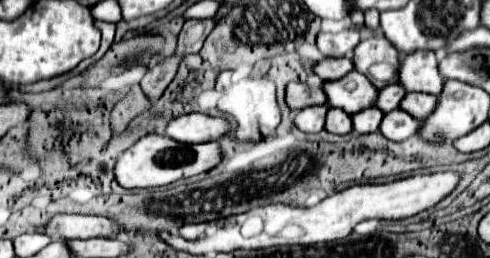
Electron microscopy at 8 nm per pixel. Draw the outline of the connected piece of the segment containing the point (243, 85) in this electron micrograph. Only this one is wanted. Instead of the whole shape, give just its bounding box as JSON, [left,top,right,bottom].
[216,71,282,143]

